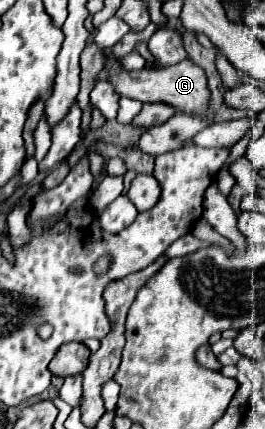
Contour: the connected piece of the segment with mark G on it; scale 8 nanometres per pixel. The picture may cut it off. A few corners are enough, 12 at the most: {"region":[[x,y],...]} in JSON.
{"region":[[105,59],[119,95],[201,111],[205,71],[185,59],[165,69],[127,71]]}

